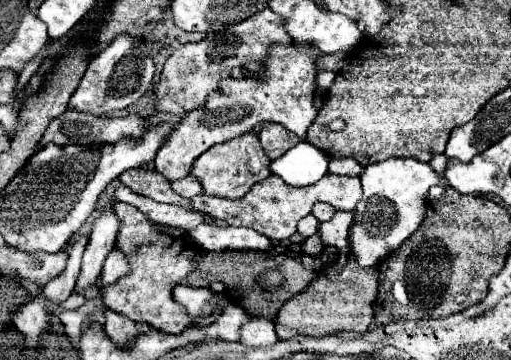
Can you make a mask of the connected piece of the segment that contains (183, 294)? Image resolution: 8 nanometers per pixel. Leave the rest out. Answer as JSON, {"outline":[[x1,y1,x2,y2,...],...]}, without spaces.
{"outline":[[178,284,173,289,172,295,176,302,182,303,186,307,186,311,190,313,194,323,200,323,202,321,202,307,210,297,214,297,214,291,210,288,195,288]]}

